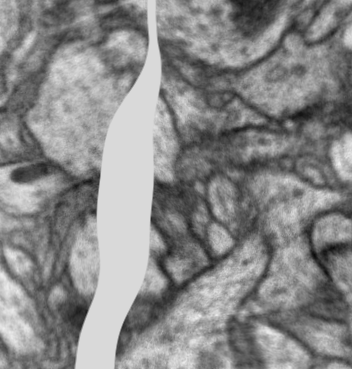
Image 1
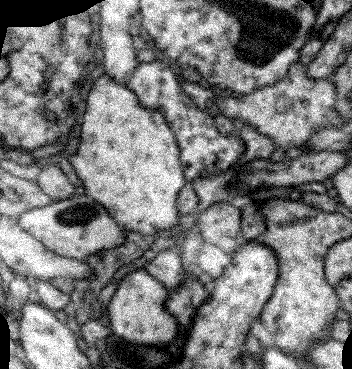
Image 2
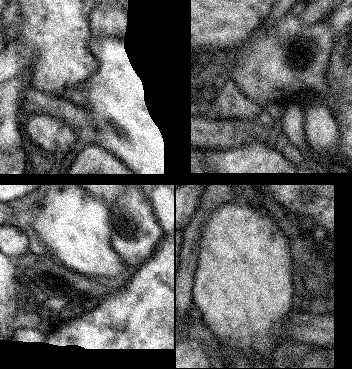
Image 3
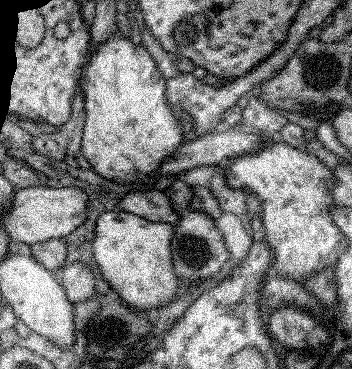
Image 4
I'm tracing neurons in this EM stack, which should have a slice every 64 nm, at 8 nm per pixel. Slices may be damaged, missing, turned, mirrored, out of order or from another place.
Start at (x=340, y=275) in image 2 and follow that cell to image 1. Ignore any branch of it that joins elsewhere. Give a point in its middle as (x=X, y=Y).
(x=332, y=230)

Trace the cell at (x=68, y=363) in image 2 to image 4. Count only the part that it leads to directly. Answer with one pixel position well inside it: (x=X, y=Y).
(x=36, y=297)

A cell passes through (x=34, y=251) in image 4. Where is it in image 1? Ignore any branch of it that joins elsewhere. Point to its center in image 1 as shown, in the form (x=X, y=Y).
(x=20, y=239)

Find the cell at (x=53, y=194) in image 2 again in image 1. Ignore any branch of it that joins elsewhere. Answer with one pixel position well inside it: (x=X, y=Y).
(x=7, y=136)

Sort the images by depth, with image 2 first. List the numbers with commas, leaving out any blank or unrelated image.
2, 1, 3, 4

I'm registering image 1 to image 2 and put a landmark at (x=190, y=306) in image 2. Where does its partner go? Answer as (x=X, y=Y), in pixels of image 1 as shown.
(x=190, y=274)

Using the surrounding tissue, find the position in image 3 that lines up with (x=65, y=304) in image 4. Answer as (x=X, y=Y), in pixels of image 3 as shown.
(x=0, y=256)

